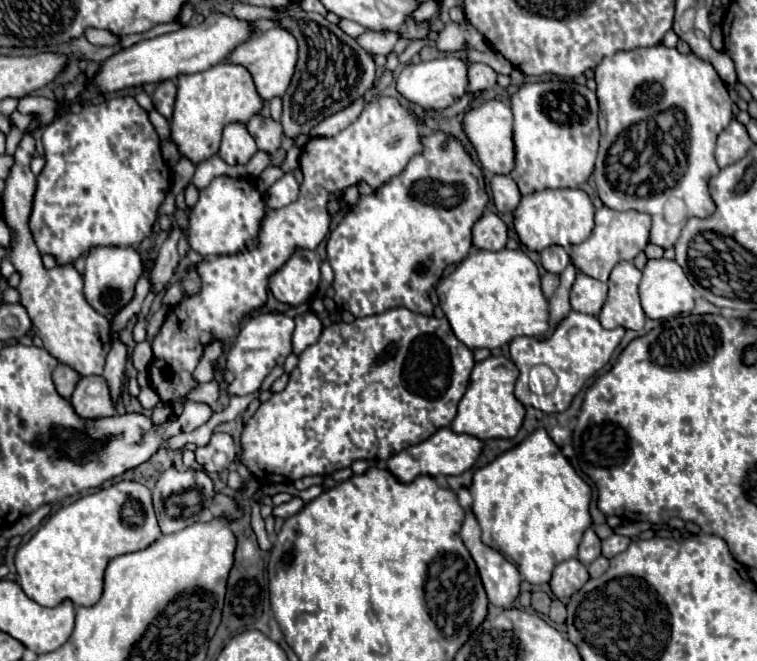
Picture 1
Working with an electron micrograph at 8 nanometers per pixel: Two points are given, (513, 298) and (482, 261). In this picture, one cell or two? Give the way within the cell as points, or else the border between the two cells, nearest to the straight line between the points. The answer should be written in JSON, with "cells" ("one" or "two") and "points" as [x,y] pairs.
{"cells":"one","points":[[506,273]]}

